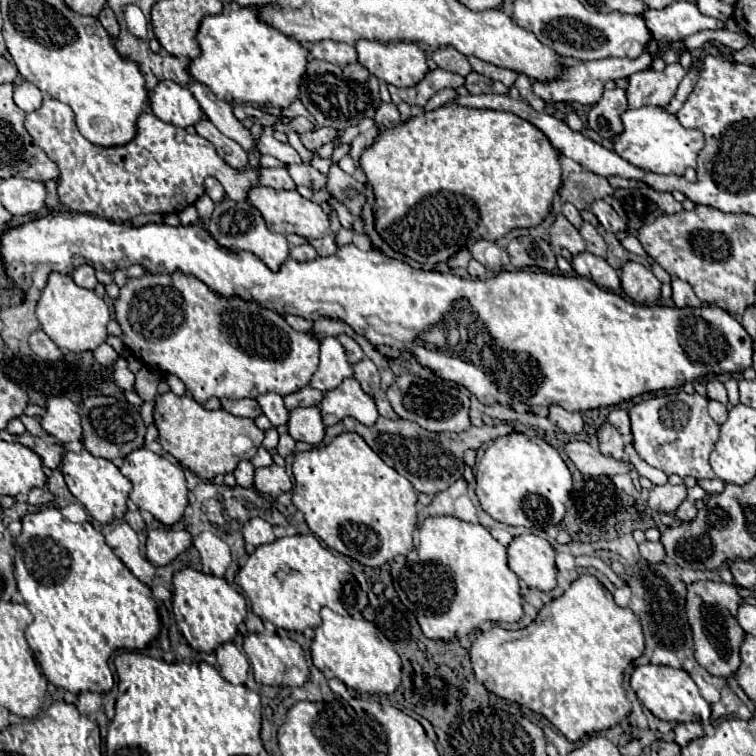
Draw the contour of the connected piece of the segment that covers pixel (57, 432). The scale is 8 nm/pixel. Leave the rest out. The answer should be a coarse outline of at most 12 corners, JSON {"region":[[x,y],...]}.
{"region":[[50,398],[40,424],[62,444],[82,440],[68,398]]}

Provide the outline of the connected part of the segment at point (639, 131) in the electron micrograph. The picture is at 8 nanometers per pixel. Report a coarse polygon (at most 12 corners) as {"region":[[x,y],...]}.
{"region":[[662,106],[622,114],[616,154],[668,176],[696,168],[704,136]]}

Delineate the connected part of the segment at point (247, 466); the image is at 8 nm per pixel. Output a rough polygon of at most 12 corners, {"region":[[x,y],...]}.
{"region":[[248,460],[234,470],[236,482],[242,488],[252,488],[254,466]]}

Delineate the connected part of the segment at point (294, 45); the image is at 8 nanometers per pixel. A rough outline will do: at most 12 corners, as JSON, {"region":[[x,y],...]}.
{"region":[[258,8],[206,16],[190,74],[286,108],[310,60]]}

